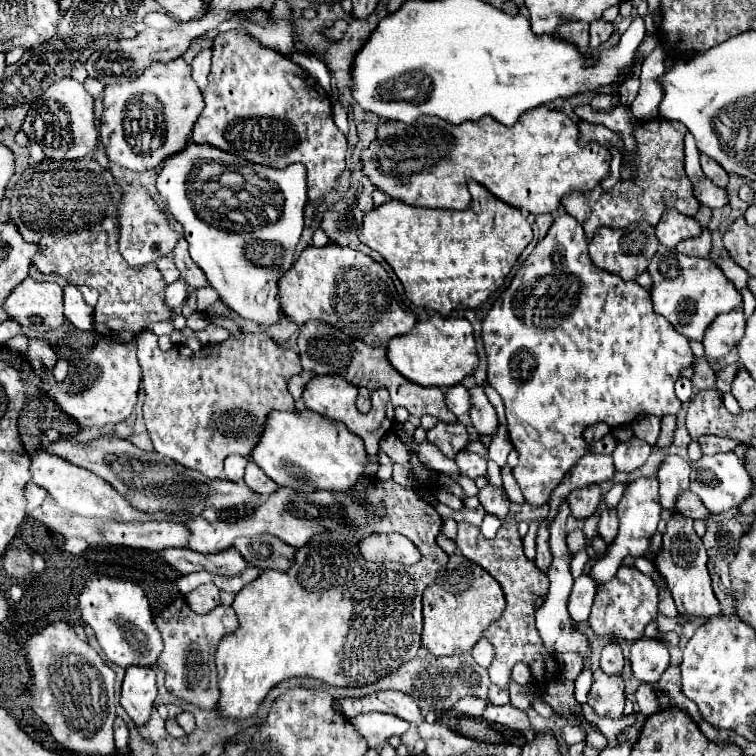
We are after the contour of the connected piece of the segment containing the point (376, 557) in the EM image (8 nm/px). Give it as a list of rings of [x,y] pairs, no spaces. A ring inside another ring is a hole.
[[[372,533],[368,539],[358,541],[358,549],[366,561],[398,561],[402,565],[414,565],[420,561],[420,551],[404,535],[380,535]]]

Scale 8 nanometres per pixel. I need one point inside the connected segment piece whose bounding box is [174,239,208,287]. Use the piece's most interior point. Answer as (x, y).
(189, 269)

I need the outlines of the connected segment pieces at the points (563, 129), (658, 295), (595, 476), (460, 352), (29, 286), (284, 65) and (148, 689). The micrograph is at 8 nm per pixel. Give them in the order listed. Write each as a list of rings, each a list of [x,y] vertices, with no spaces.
[[[540,105],[528,109],[520,119],[506,127],[492,117],[478,121],[464,121],[450,125],[440,117],[420,117],[414,123],[384,121],[378,125],[378,137],[362,151],[364,175],[386,195],[406,201],[408,205],[432,207],[432,209],[468,209],[468,179],[482,183],[504,203],[520,209],[522,213],[542,215],[558,209],[562,197],[572,191],[590,191],[610,173],[610,151],[598,141],[590,141],[580,147],[578,125],[562,111]]]
[[[660,245],[648,265],[648,273],[654,279],[650,295],[656,313],[664,315],[676,327],[676,331],[694,341],[702,341],[706,327],[720,313],[728,313],[742,303],[740,291],[708,257],[688,257]]]
[[[588,453],[588,455],[580,457],[580,461],[568,471],[564,481],[552,491],[552,497],[550,497],[550,503],[548,503],[550,505],[550,513],[558,511],[560,505],[564,503],[566,495],[572,493],[574,489],[582,489],[582,487],[588,487],[592,483],[606,481],[612,475],[614,475],[612,455]]]
[[[434,313],[428,321],[420,321],[410,333],[388,343],[388,361],[396,371],[418,385],[440,389],[454,387],[466,375],[472,375],[478,369],[478,353],[472,325],[464,317],[442,317]]]
[[[26,277],[4,301],[4,311],[36,333],[48,333],[66,323],[62,313],[62,287],[58,283]]]
[[[226,31],[214,37],[212,67],[208,75],[208,89],[202,91],[204,109],[194,123],[192,139],[216,145],[224,151],[236,153],[258,165],[284,169],[292,163],[302,163],[308,171],[308,201],[318,201],[332,193],[346,167],[346,137],[332,121],[332,103],[318,81],[308,75],[290,57],[264,49],[252,41],[244,31]]]
[[[152,667],[126,669],[120,703],[138,727],[148,721],[156,695],[156,673]]]

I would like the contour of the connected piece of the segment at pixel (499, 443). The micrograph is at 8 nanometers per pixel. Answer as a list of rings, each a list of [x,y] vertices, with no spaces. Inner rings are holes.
[[[498,427],[498,433],[492,437],[492,443],[490,443],[488,451],[490,451],[490,459],[494,459],[500,467],[506,465],[506,457],[512,451],[512,443],[510,443],[504,427]]]

